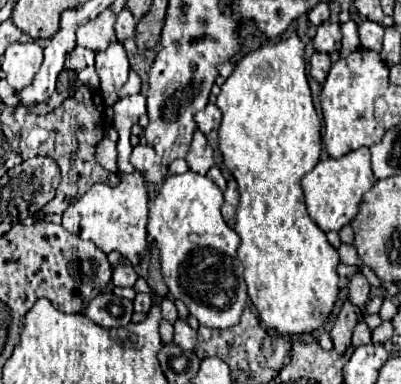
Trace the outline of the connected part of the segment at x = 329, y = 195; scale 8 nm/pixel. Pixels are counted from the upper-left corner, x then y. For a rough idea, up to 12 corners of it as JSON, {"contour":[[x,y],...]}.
{"contour":[[368,147],[328,157],[302,179],[326,233],[356,217],[376,177]]}

